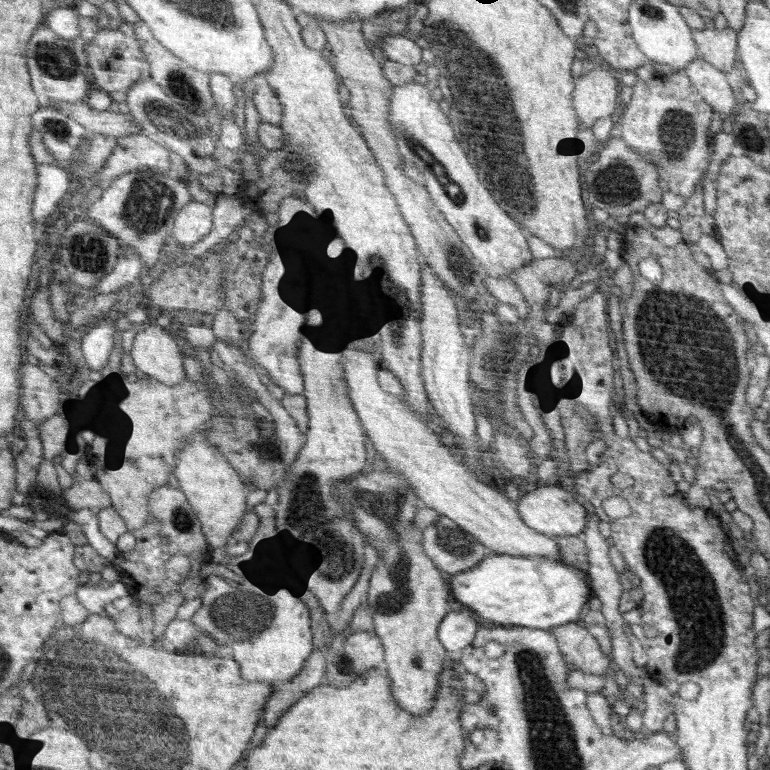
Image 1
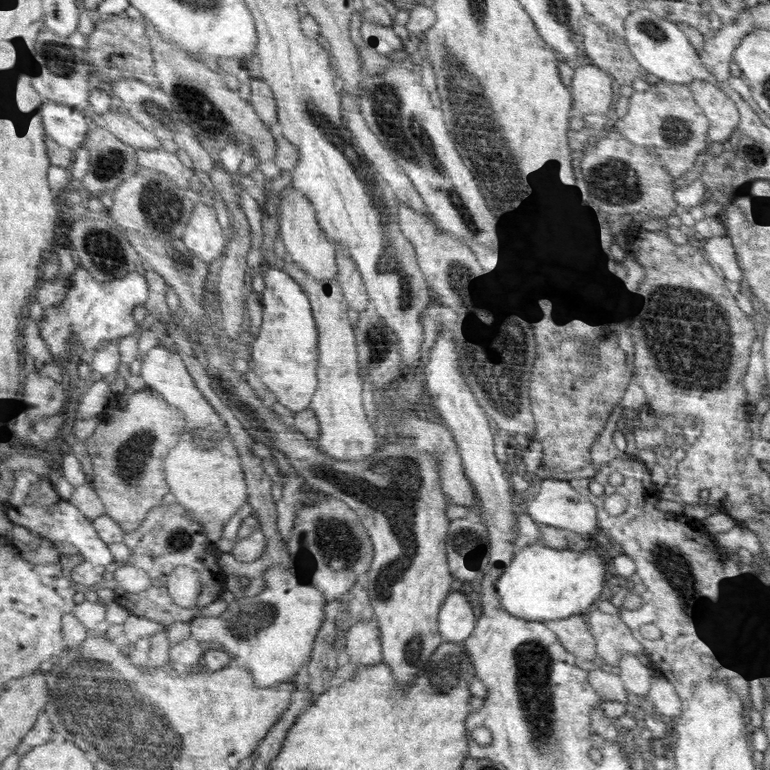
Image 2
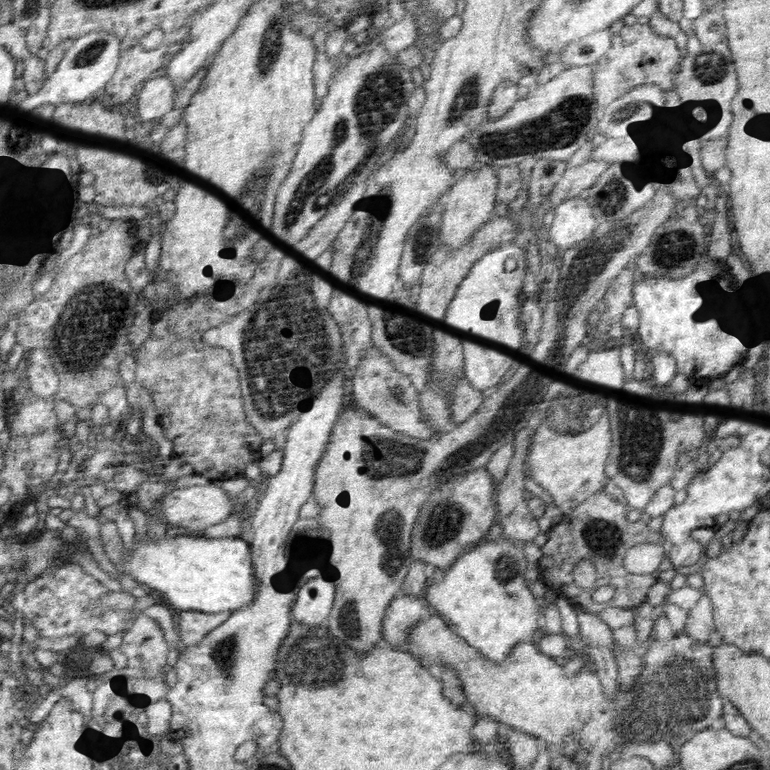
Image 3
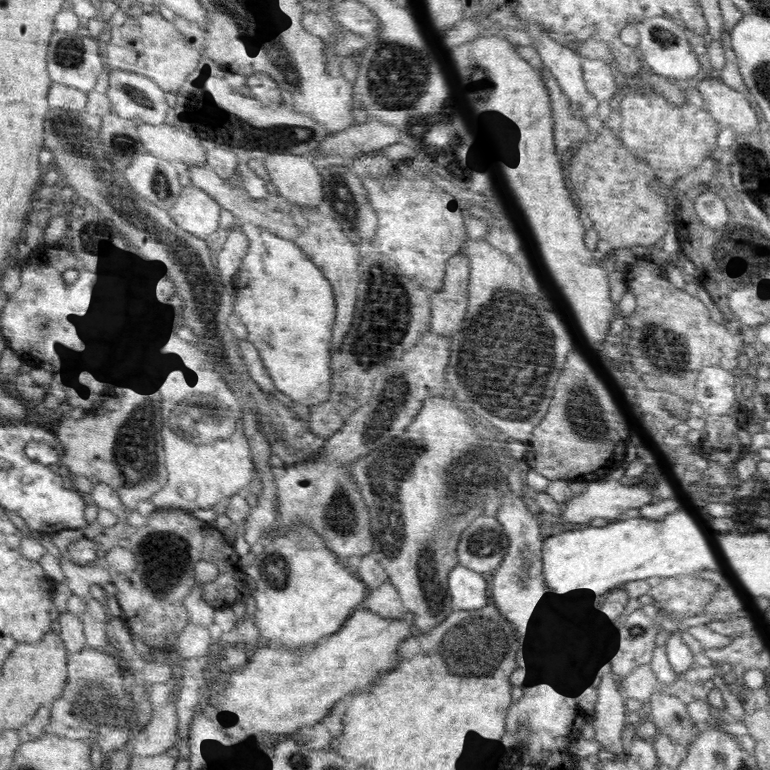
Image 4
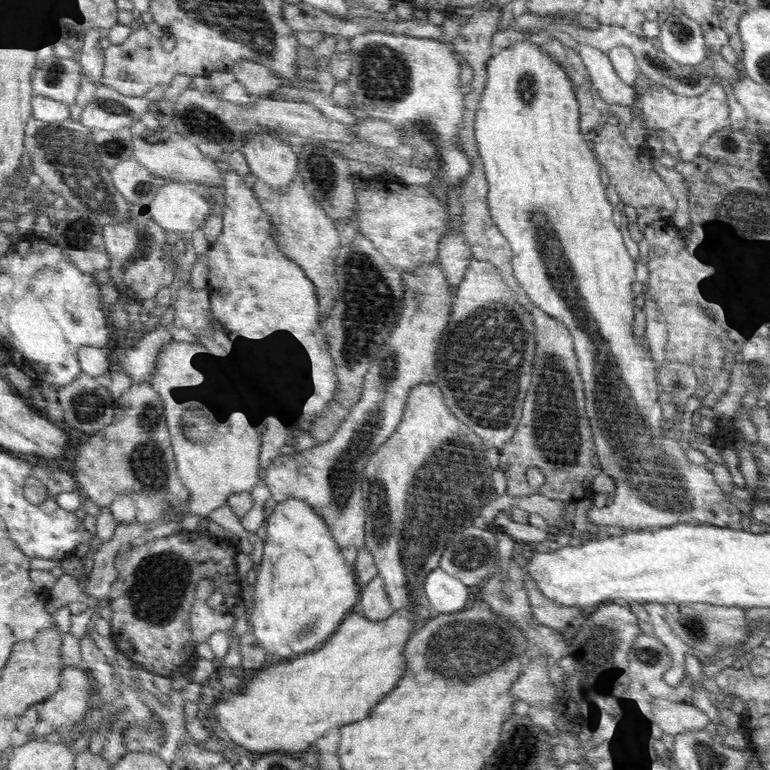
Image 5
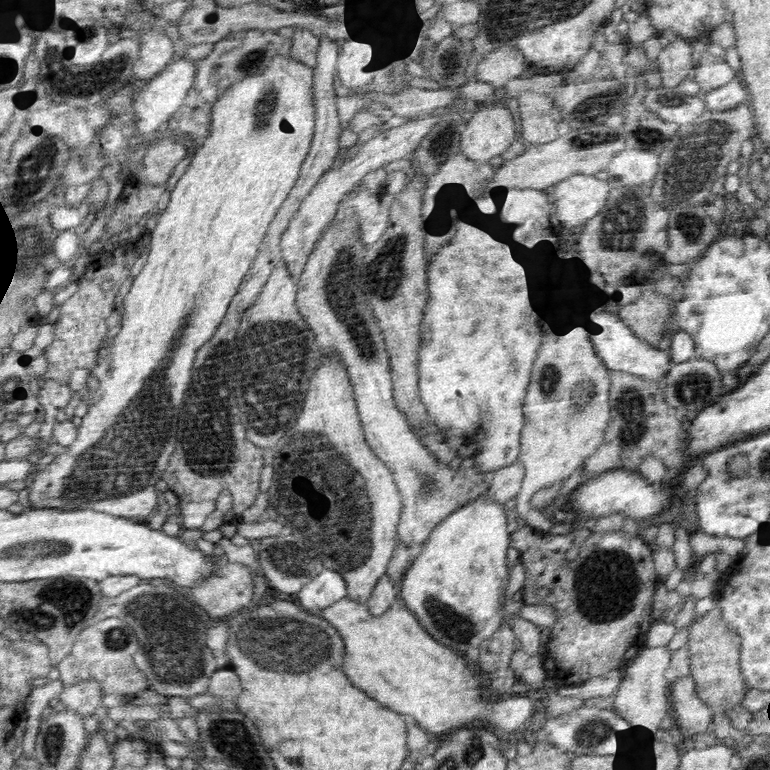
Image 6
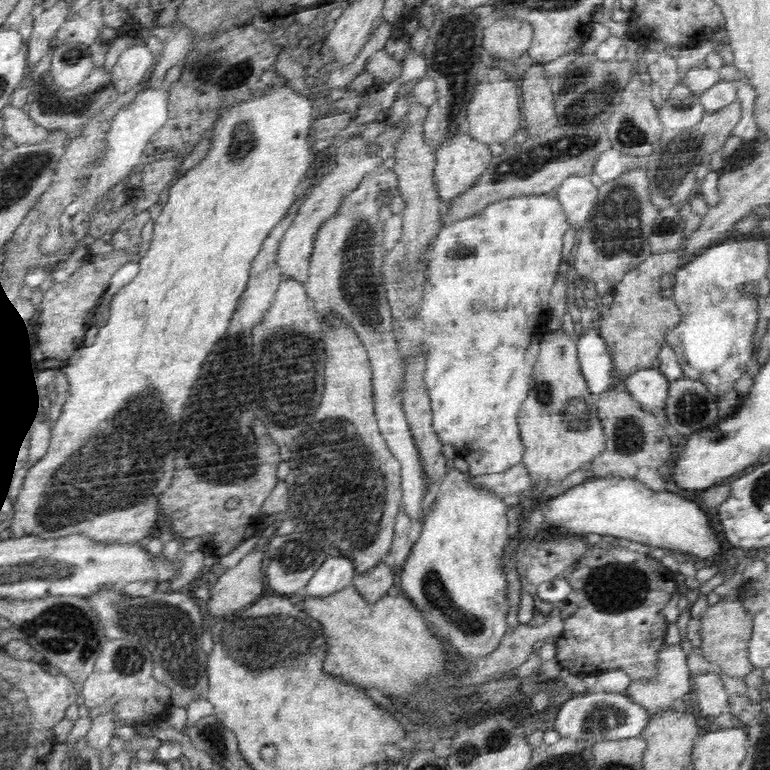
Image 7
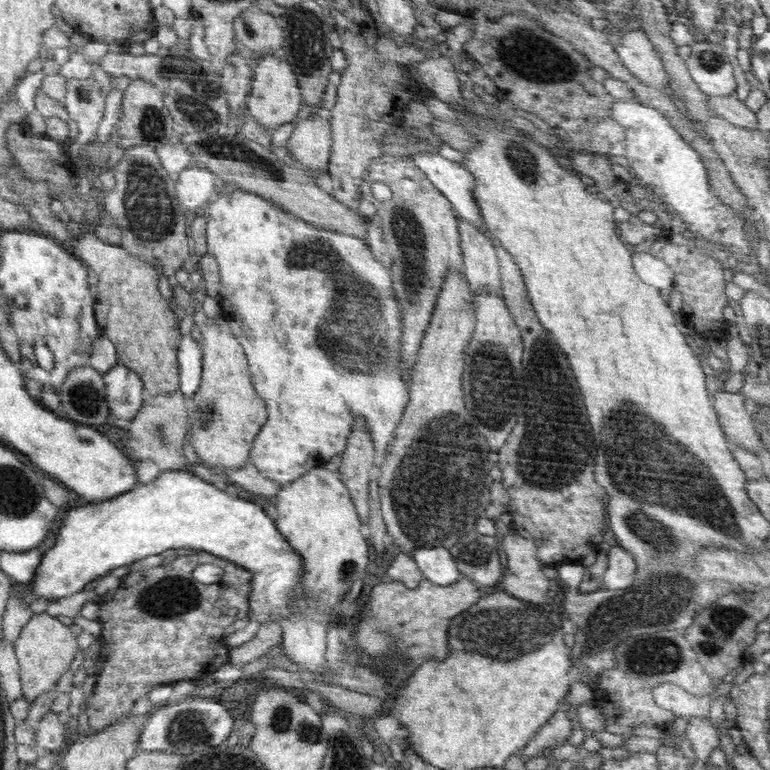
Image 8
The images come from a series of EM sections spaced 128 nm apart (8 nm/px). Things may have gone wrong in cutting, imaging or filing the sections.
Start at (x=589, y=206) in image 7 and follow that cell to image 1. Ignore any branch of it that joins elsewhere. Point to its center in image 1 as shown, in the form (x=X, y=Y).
(x=194, y=223)

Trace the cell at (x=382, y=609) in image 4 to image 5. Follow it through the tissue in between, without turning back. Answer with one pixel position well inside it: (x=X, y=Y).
(x=375, y=600)

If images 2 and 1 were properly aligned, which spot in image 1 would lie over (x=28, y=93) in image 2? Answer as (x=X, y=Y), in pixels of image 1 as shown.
(x=25, y=95)

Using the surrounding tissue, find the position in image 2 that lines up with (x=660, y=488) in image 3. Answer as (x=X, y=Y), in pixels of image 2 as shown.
(x=111, y=513)

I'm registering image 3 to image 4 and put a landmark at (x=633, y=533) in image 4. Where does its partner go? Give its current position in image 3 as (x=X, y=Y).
(x=151, y=541)

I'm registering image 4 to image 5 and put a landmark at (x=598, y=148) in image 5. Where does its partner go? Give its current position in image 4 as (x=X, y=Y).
(x=574, y=170)

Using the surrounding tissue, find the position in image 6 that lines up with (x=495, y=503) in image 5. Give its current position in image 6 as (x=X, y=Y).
(x=268, y=508)

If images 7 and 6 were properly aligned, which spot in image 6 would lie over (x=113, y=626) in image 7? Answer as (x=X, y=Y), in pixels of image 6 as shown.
(x=101, y=605)

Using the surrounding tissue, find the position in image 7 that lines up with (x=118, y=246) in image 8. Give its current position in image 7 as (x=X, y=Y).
(x=649, y=253)

